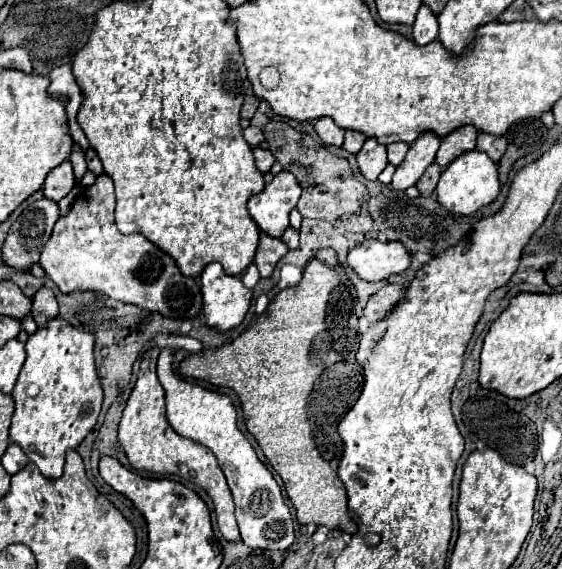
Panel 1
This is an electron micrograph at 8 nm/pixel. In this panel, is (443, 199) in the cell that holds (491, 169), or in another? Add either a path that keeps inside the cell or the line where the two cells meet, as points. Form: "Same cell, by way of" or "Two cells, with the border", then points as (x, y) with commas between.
Same cell, by way of (490, 169)

